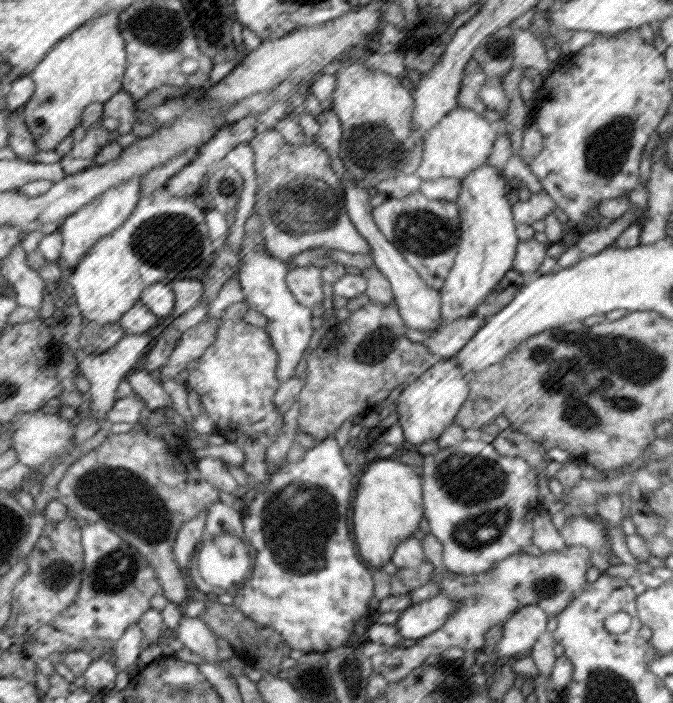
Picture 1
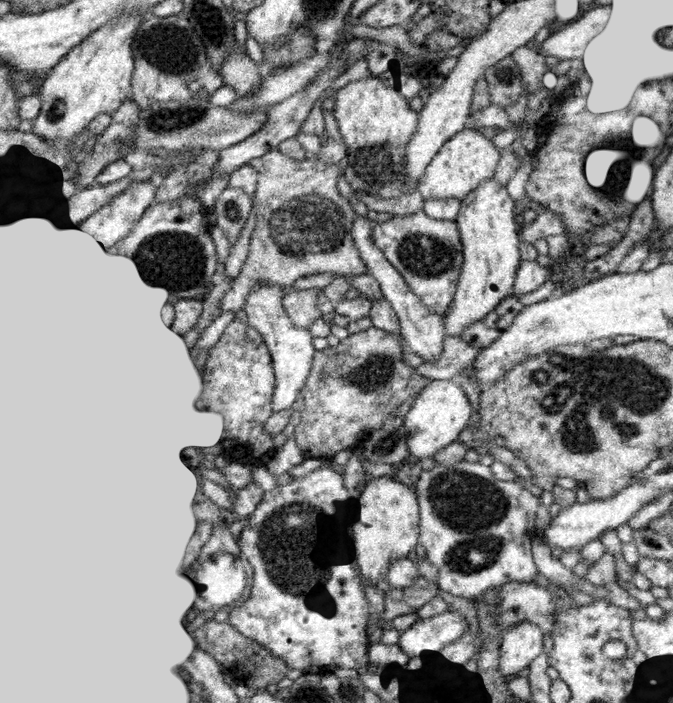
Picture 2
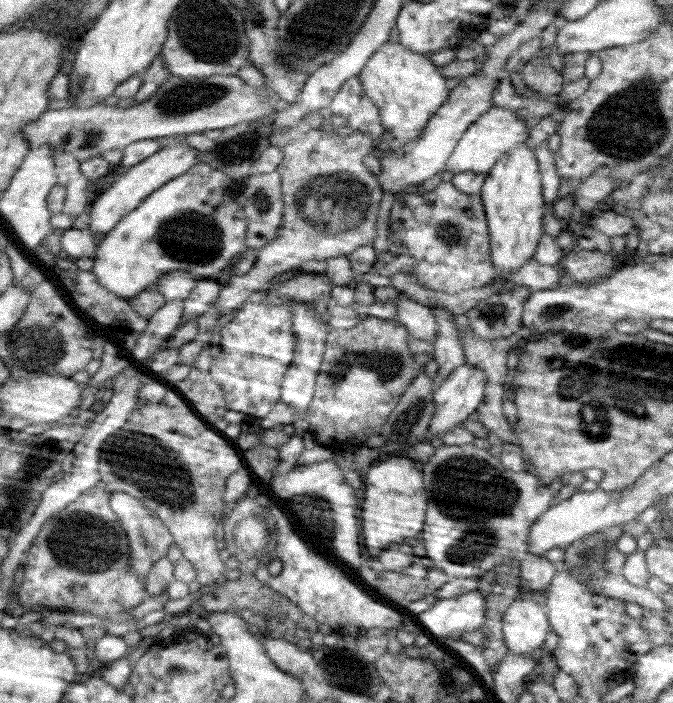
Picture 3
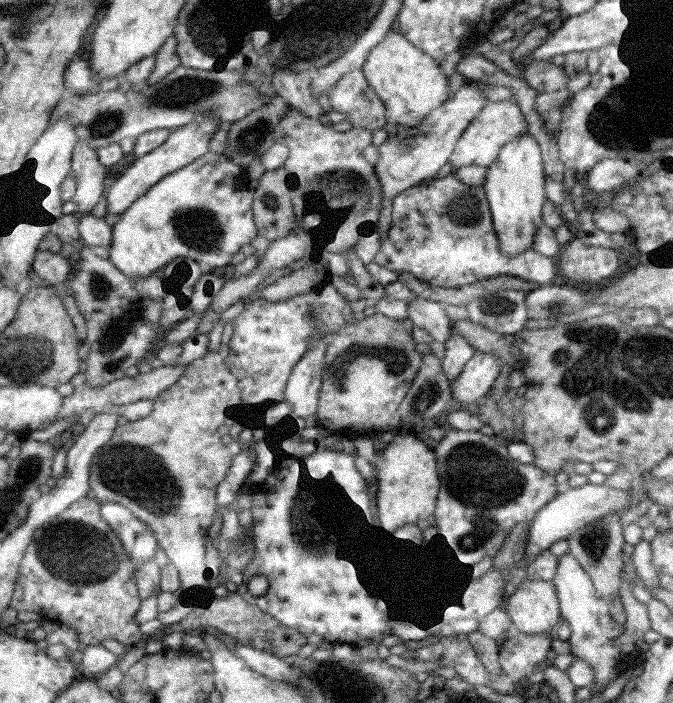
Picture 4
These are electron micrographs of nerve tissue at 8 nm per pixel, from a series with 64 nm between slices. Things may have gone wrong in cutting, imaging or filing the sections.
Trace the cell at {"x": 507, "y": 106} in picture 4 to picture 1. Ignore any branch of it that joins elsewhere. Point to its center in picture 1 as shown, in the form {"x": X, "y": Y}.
{"x": 461, "y": 144}

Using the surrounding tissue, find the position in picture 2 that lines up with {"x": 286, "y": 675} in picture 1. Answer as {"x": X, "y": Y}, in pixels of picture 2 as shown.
{"x": 281, "y": 696}

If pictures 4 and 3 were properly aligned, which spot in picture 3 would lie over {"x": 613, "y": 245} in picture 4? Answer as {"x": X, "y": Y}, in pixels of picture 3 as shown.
{"x": 610, "y": 248}

